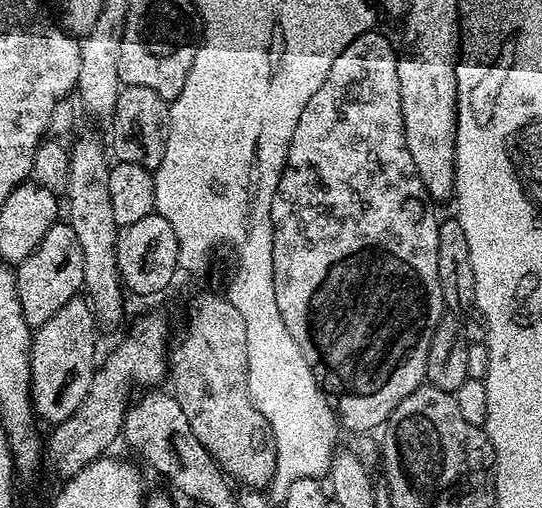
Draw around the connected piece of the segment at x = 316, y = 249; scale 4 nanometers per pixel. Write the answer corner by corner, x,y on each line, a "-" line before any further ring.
379,30
364,32
330,66
326,82
306,102
306,110
294,126
294,138
288,147
288,157
278,182
278,190
272,203
272,233
274,234
274,298
278,298
278,310
282,310
282,322
302,350
316,382
334,401
338,420
352,432
372,432
387,424
390,414
416,388
426,380
426,354
430,354
431,339
435,327
445,315
442,286
438,282
438,230
440,220
436,216
437,205
428,195
426,186
410,158
410,146
406,146
406,130
402,122
402,94
398,90
397,53
394,44

